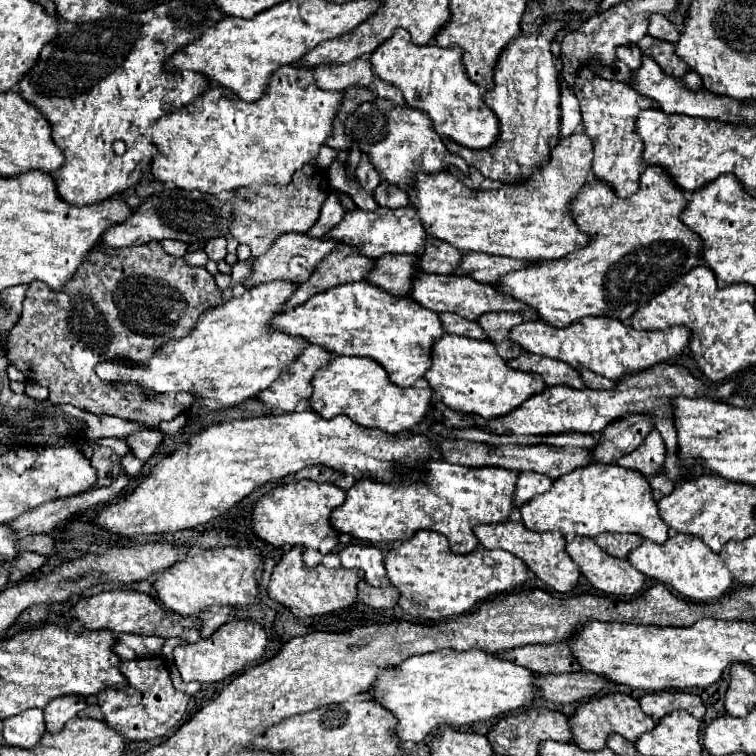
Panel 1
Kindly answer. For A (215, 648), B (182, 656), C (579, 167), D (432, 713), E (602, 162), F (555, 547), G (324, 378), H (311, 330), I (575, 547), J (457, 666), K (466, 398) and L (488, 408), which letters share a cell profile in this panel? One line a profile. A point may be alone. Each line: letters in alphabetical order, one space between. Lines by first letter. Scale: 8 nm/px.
A B
C
D J
E
F
G
H
I
K L

